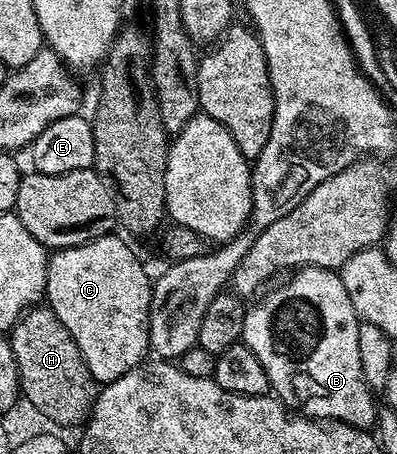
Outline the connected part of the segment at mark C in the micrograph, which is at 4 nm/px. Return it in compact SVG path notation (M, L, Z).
M117 233L105 234L91 242L79 246L69 246L63 250L53 251L46 263L45 301L56 312L60 324L68 328L72 340L88 364L88 372L99 384L120 380L132 368L142 365L150 350L150 291L151 275L146 275L140 259L125 242L125 237L117 238Z

